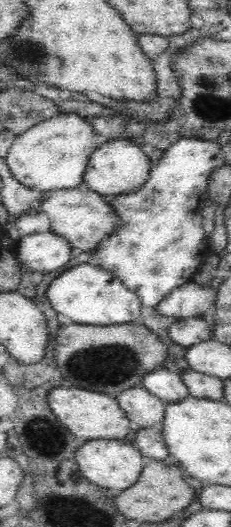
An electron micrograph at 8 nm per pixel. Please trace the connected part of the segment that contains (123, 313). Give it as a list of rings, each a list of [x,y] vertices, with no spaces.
[[[90,262],[65,270],[61,276],[57,276],[47,290],[47,298],[59,314],[64,314],[73,320],[73,323],[86,325],[109,326],[131,323],[140,318],[143,308],[139,296],[127,289],[119,277]]]

